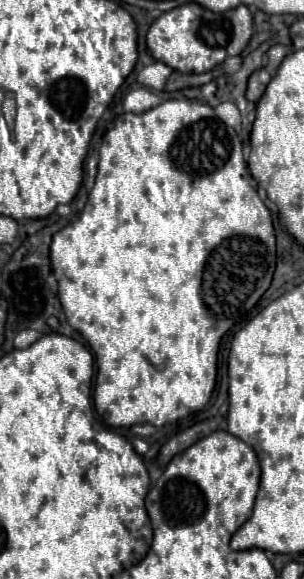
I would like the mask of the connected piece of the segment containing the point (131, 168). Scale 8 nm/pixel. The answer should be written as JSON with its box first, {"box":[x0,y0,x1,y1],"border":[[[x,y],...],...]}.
{"box":[51,100,275,428],"border":[[[167,100],[143,114],[121,114],[115,120],[113,130],[107,132],[99,150],[99,172],[95,186],[89,192],[89,200],[79,220],[71,222],[53,236],[51,256],[53,274],[59,282],[59,300],[67,322],[89,342],[97,358],[97,378],[95,378],[95,410],[101,420],[113,428],[129,428],[133,424],[153,424],[163,426],[187,418],[189,414],[201,410],[215,388],[217,380],[217,352],[219,342],[225,332],[229,332],[247,312],[259,302],[271,284],[275,272],[275,232],[267,206],[261,202],[257,190],[249,182],[247,164],[241,152],[241,140],[235,130],[229,128],[215,116],[213,108],[207,104],[193,104],[187,100]]]}

